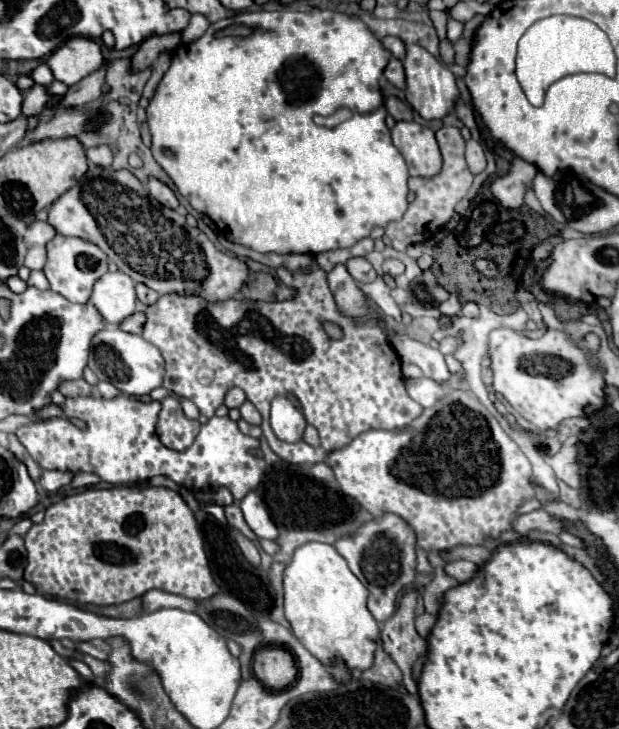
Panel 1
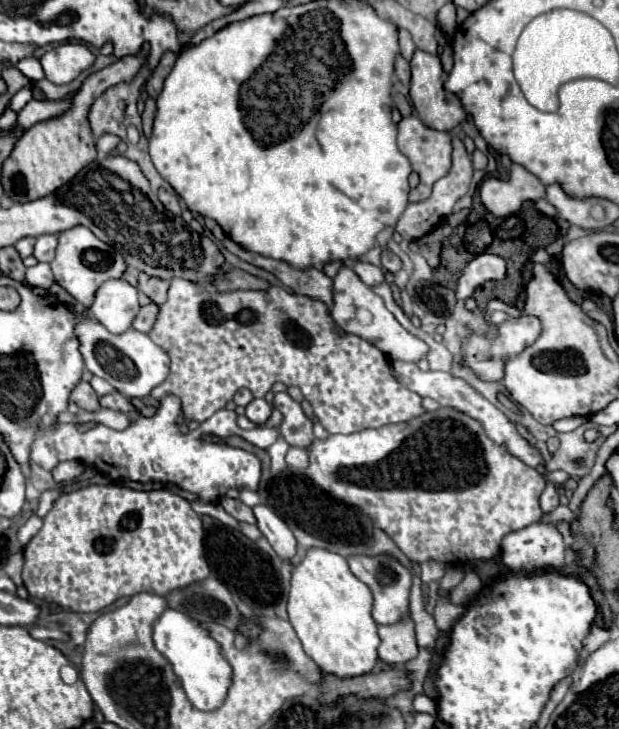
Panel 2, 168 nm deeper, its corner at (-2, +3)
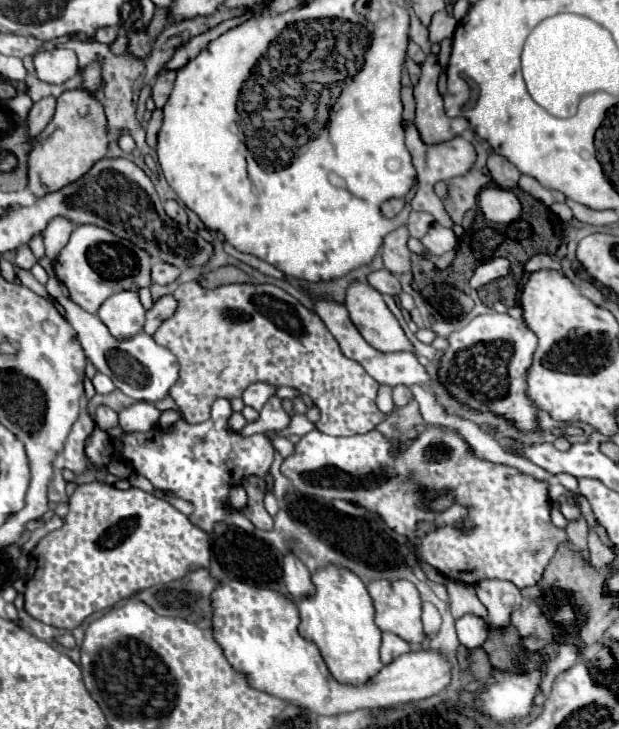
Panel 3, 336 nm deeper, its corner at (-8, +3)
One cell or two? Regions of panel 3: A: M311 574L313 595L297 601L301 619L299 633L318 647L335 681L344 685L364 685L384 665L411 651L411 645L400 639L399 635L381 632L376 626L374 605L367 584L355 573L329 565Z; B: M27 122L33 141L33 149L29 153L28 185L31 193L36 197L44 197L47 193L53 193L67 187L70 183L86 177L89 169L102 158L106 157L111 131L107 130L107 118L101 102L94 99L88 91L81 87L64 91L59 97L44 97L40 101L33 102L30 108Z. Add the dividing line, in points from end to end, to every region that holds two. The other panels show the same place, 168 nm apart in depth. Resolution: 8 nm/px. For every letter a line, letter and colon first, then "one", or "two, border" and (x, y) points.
A: two, border (383, 632), (380, 637), (378, 652), (380, 660), (384, 664)
B: two, border (57, 97), (52, 118), (35, 137)

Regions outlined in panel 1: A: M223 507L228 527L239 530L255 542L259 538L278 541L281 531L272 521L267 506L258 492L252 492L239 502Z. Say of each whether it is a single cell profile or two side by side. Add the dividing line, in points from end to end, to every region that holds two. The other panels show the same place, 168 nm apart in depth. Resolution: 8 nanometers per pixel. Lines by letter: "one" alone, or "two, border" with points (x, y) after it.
A: two, border (238, 502), (245, 522), (257, 538)

